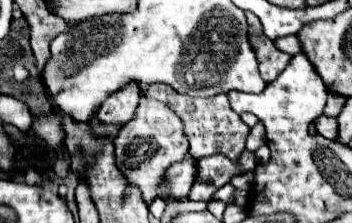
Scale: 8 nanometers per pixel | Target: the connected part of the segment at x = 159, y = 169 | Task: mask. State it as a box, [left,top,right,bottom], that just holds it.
[113,97,189,207]

